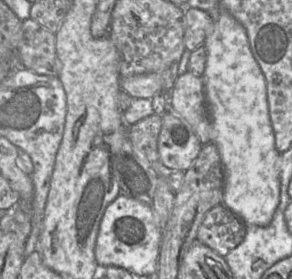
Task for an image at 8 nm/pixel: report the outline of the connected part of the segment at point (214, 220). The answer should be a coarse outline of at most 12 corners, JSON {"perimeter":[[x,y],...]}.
{"perimeter":[[222,203],[205,214],[196,242],[225,257],[245,222]]}

